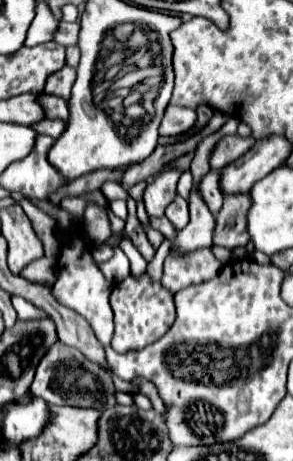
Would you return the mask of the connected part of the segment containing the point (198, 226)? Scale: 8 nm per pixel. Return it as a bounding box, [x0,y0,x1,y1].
[172,183,216,253]

